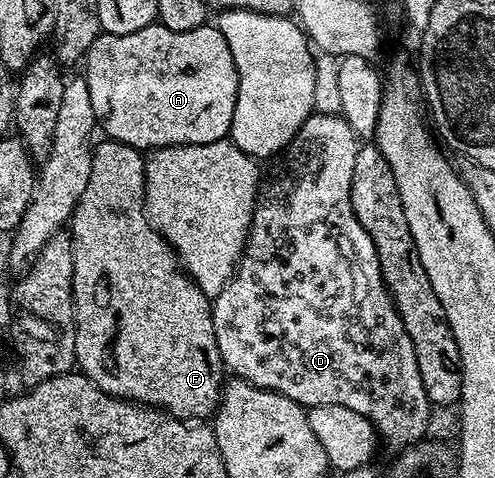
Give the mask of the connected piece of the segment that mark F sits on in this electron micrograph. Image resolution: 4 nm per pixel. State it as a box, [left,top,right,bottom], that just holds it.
[69,138,225,422]

